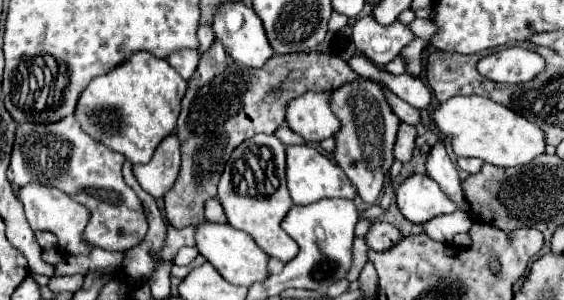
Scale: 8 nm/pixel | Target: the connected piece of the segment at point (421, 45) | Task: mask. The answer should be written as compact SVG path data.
M413 39L407 47L401 49L401 57L405 59L405 73L407 75L413 75L413 77L419 77L423 73L423 49L425 49L427 41L423 39Z

